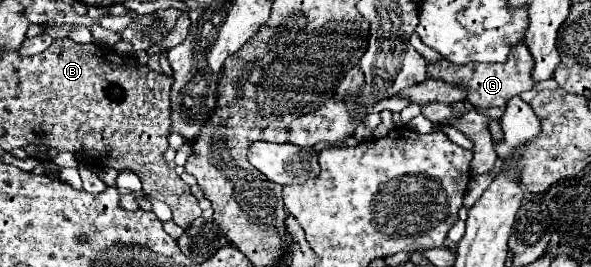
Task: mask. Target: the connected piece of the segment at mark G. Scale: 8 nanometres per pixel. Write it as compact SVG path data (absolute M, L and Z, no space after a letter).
M517 43L511 53L509 53L509 59L505 63L479 63L479 65L463 65L463 67L457 67L453 63L447 63L447 59L441 59L439 63L435 65L429 65L427 67L427 75L431 79L443 79L443 81L453 81L453 83L463 83L467 89L469 89L469 95L467 95L467 101L471 105L479 105L483 109L487 107L503 107L507 105L507 101L523 91L531 91L535 87L535 81L531 77L531 71L533 71L533 57L529 53L529 49L523 45L523 43Z

